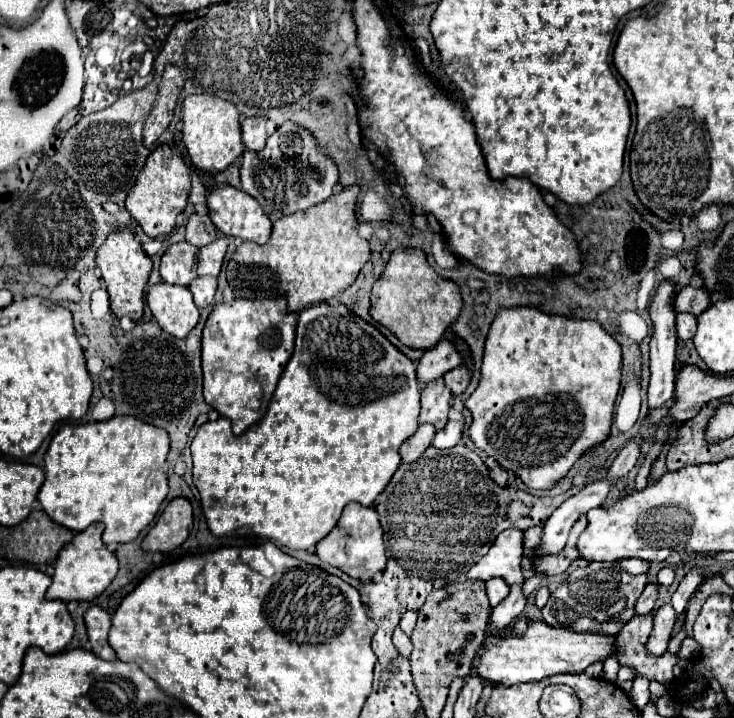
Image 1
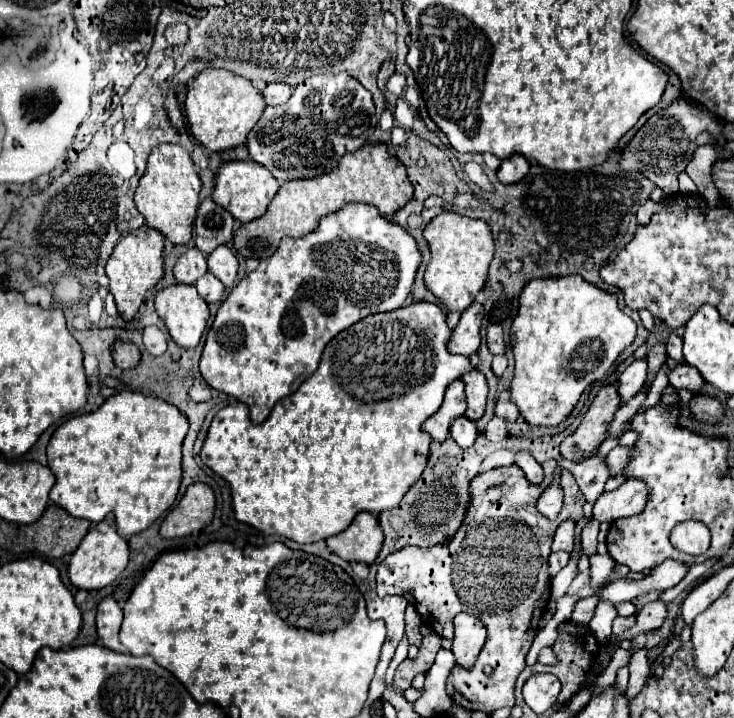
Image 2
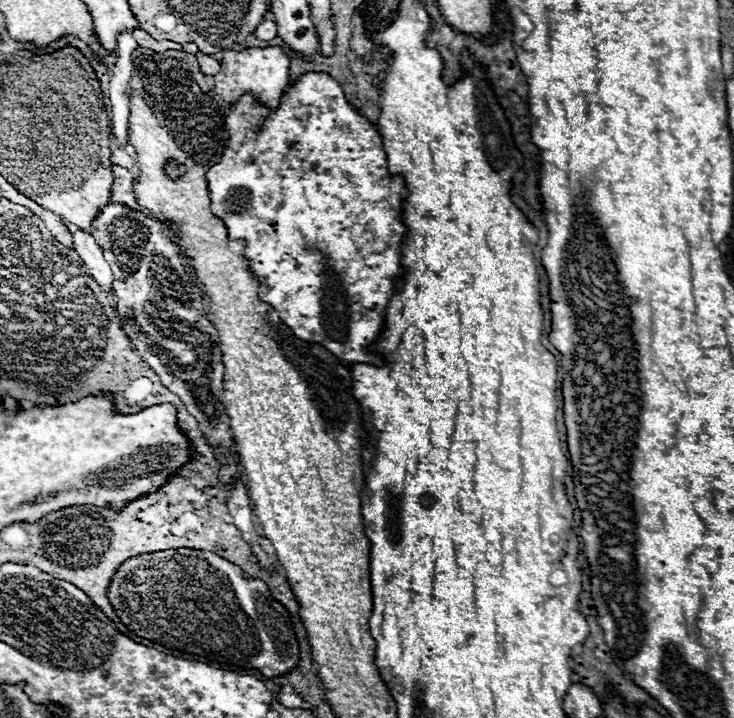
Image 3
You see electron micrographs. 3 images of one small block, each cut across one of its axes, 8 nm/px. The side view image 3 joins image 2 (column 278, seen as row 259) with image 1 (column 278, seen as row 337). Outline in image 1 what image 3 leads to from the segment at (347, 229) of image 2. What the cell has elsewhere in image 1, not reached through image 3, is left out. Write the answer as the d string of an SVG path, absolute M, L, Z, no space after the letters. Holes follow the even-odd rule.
M284 296L258 298L258 300L236 298L232 302L220 302L210 312L208 322L204 326L204 334L202 334L204 398L214 410L220 412L220 416L224 416L232 422L234 434L242 434L248 426L252 426L254 422L258 422L264 416L268 402L276 390L278 378L284 372L288 358L292 358L298 312L288 312L286 300L280 300L280 298L284 298Z

